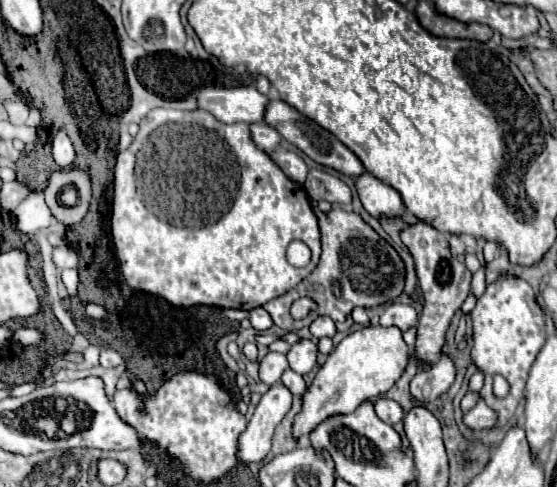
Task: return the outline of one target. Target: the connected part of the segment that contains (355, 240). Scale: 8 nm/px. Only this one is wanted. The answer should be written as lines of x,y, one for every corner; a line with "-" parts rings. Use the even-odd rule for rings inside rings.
332,208
330,216
324,216
322,212
316,212
316,214
318,214
318,220
320,220
320,232
322,232
322,256
320,256
320,262
318,262
316,270
304,282
300,282
296,288
292,288
288,294
278,296
278,298
274,298
274,300
270,300
270,302
264,304
264,308
272,316
274,324
278,328
286,330
286,332
296,332
296,330
300,330
304,326
310,326
312,320
318,318
318,316
330,316
334,322
344,322
356,306
360,306
360,308
374,308
374,306
380,306
380,304
396,300
404,292
406,268
404,268
402,258
358,214
344,212
342,208
-
302,296
310,296
310,298
314,298
318,302
318,310
310,316
312,320
294,320
290,316
292,302
298,300
298,298
302,298

